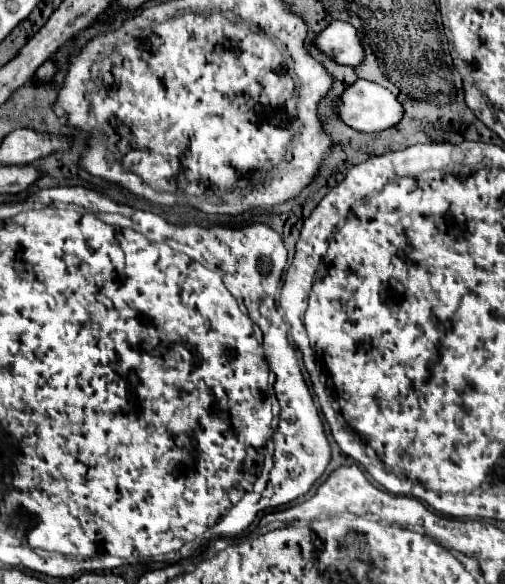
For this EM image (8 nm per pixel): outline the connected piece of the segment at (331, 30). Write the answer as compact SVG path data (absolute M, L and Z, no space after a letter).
M334 21L314 37L314 47L328 53L340 65L360 65L364 59L362 43L350 23Z

